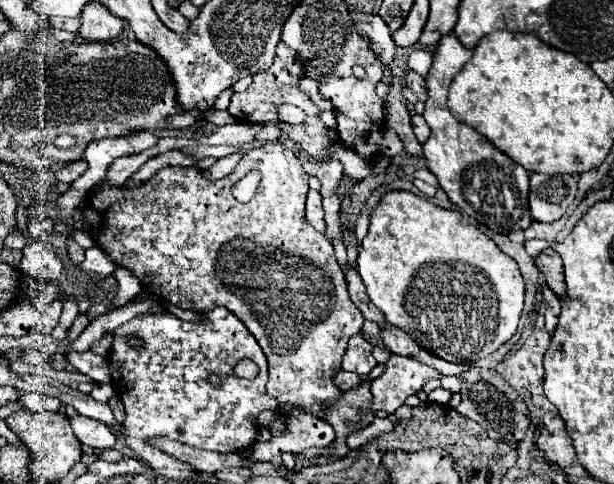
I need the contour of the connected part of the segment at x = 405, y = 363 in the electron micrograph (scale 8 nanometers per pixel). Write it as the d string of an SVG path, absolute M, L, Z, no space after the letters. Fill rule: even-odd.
M391 355L385 367L385 373L371 381L371 409L385 413L395 413L409 395L419 393L427 381L441 377L435 369L401 355Z

